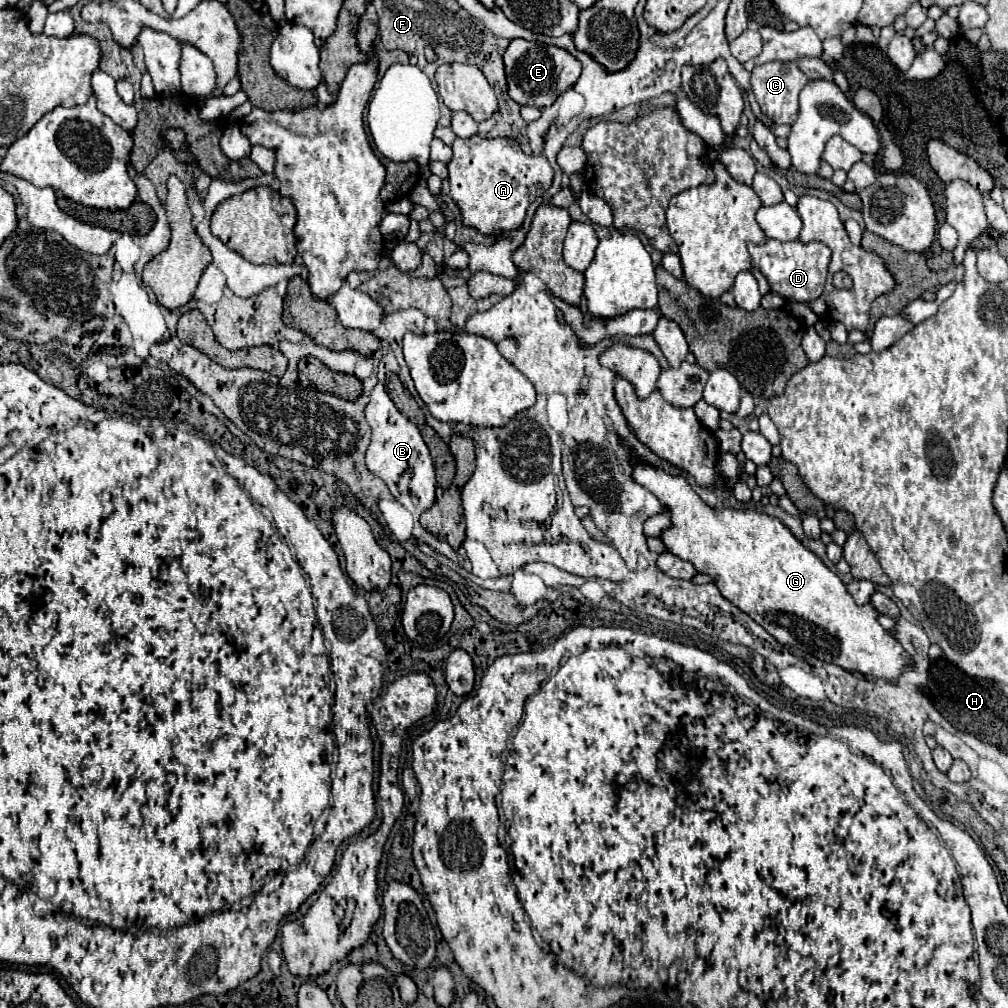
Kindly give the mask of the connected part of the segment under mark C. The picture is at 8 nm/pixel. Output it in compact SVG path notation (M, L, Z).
M768 62L752 70L752 92L762 108L762 114L768 116L774 124L794 124L798 116L798 94L808 76L794 64Z

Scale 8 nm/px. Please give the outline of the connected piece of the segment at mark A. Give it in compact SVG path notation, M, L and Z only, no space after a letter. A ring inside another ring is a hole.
M480 136L472 138L456 138L454 140L454 156L448 164L450 172L450 194L454 202L462 210L462 218L466 226L474 226L482 234L500 234L502 230L518 228L526 216L526 208L530 202L534 202L538 196L542 196L552 182L552 168L548 160L540 156L526 156L516 140L510 138L494 138L486 140Z

